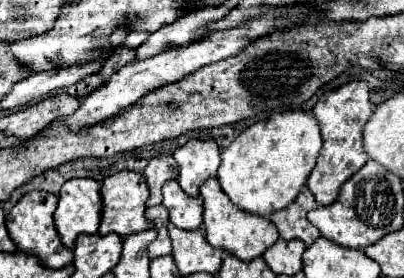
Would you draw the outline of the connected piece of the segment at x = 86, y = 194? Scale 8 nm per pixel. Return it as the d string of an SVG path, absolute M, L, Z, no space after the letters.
M72 178L68 182L64 182L62 190L60 190L60 202L58 208L54 212L54 224L56 230L60 234L60 240L66 248L74 248L74 240L80 234L96 234L98 224L100 224L100 210L102 210L102 202L100 202L100 184L92 178Z

